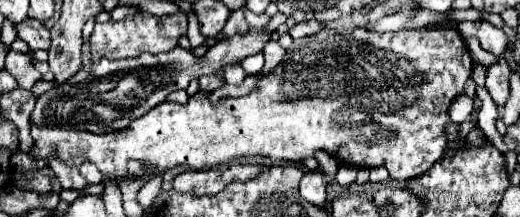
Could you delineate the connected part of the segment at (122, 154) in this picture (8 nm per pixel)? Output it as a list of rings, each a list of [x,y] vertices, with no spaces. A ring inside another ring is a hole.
[[[429,26],[409,32],[383,34],[365,28],[355,28],[351,32],[323,28],[317,34],[293,40],[281,64],[271,70],[247,96],[227,96],[211,106],[209,92],[197,92],[185,106],[163,102],[145,116],[131,120],[131,124],[121,132],[117,130],[109,134],[59,128],[33,130],[31,134],[47,134],[47,138],[37,138],[29,154],[41,160],[57,156],[69,168],[79,168],[81,164],[91,162],[105,178],[123,178],[129,172],[127,164],[131,160],[139,162],[145,172],[165,172],[179,166],[207,170],[249,156],[265,156],[271,160],[301,164],[305,158],[313,158],[317,150],[323,150],[331,156],[339,156],[339,162],[345,166],[385,166],[393,180],[405,182],[421,176],[443,158],[447,146],[445,128],[449,122],[449,108],[463,94],[463,84],[471,76],[471,70],[473,60],[467,52],[463,36],[455,28]]]

